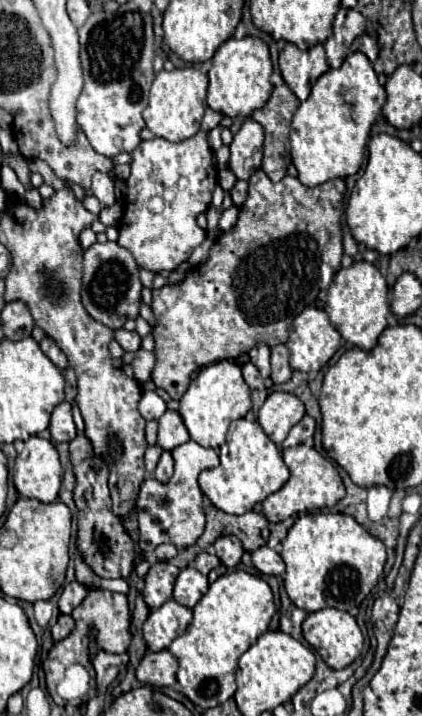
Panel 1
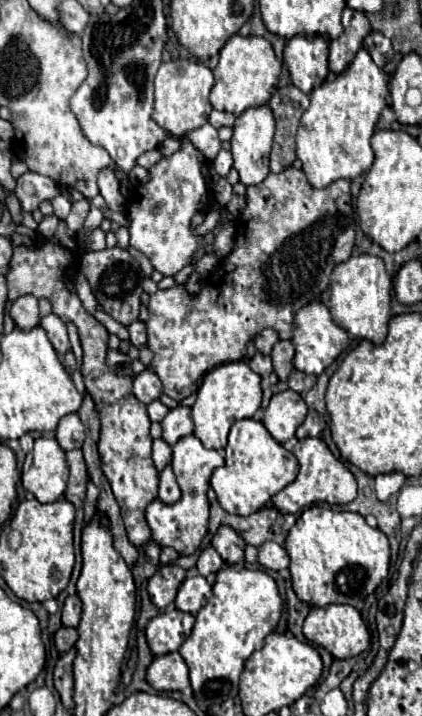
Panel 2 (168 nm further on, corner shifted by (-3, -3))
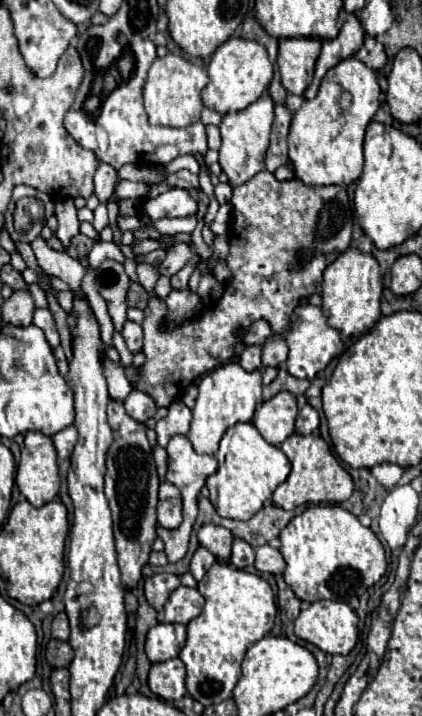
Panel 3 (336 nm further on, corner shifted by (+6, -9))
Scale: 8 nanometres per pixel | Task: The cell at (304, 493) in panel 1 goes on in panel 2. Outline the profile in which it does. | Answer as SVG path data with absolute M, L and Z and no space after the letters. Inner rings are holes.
M305 437L299 439L293 447L293 455L299 461L299 475L293 483L289 483L285 489L281 489L273 497L273 505L283 513L297 513L307 505L313 503L351 503L357 497L357 481L353 473L339 461L323 439L319 437Z

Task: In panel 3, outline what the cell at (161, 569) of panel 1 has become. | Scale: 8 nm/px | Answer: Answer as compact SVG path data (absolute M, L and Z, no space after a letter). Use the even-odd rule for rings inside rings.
M158 573L152 575L144 581L144 595L148 599L148 603L160 611L168 599L168 595L180 587L180 577L178 575L170 575L170 573Z

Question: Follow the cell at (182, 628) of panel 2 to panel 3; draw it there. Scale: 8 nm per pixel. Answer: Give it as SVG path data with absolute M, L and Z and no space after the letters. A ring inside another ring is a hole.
M158 623L146 635L146 655L152 663L168 661L179 655L185 641L185 625Z

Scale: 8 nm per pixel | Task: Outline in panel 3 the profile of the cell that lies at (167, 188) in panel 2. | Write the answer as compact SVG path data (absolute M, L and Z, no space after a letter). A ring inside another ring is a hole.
M174 187L166 193L160 193L154 199L144 199L140 213L150 217L152 221L158 221L162 217L186 217L186 215L194 215L198 209L198 203L194 201L194 197L182 189L182 187Z

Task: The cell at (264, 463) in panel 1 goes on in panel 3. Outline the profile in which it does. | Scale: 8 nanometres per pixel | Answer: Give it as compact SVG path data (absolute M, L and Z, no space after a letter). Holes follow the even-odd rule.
M236 423L230 427L224 433L214 457L218 469L212 477L208 477L206 487L216 513L228 519L248 521L256 511L262 509L264 501L272 497L274 489L290 475L288 457L278 447L266 443L252 423Z

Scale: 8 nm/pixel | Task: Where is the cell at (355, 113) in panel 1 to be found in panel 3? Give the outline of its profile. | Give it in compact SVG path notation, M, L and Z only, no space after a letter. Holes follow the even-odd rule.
M348 57L332 67L314 99L294 113L288 133L288 155L296 177L308 187L348 185L362 175L362 141L368 123L380 107L380 85L376 73L356 57Z

